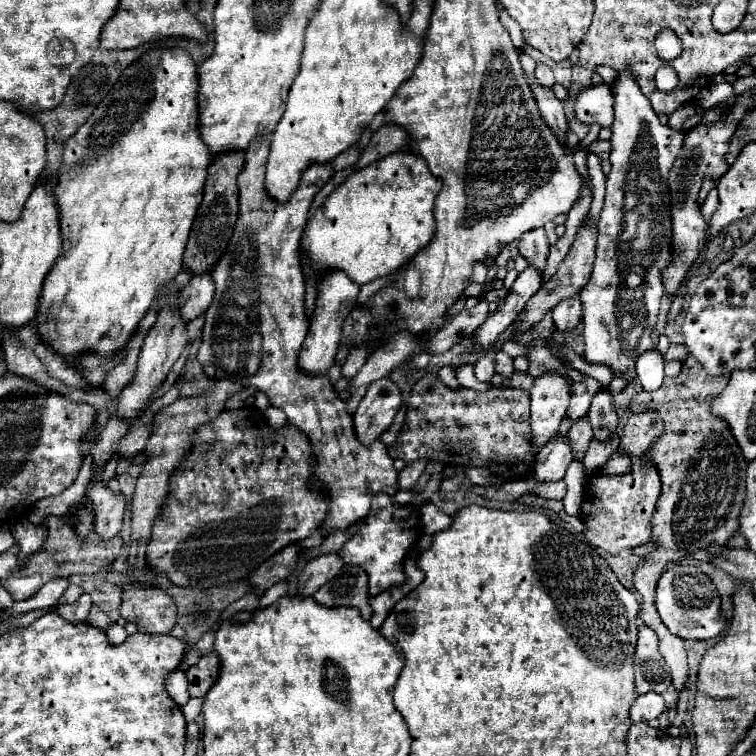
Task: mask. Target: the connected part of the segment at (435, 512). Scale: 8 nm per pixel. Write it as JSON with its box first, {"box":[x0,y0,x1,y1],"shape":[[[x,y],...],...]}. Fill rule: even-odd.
{"box":[421,503,451,535],"shape":[[[433,503],[421,507],[421,521],[423,521],[423,531],[429,535],[435,535],[451,525],[451,517],[445,515],[441,509],[437,509]]]}

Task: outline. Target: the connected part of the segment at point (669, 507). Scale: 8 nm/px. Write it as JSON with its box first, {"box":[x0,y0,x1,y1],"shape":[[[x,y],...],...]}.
{"box":[629,355,747,693],"shape":[[[689,355],[683,361],[683,369],[677,377],[665,377],[659,389],[661,399],[657,399],[653,393],[643,393],[635,395],[629,407],[635,413],[657,409],[665,425],[663,435],[645,453],[645,459],[657,467],[661,477],[661,495],[651,519],[651,543],[657,549],[643,555],[639,567],[633,573],[633,585],[641,595],[643,625],[655,631],[659,639],[659,651],[671,669],[673,687],[677,693],[681,693],[687,681],[687,651],[683,639],[671,635],[659,619],[655,607],[655,587],[659,575],[663,575],[669,563],[677,563],[709,545],[725,545],[739,529],[739,513],[745,501],[747,461],[743,459],[727,423],[715,419],[709,411],[711,401],[719,395],[727,381],[729,379],[725,375],[709,377],[703,365],[697,363],[693,355]]]}

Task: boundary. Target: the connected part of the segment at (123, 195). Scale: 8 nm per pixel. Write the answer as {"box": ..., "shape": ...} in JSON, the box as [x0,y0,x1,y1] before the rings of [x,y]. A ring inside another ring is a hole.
{"box":[37,49,211,367],"shape":[[[153,49],[145,53],[139,61],[129,65],[119,81],[115,83],[109,97],[105,97],[99,107],[93,111],[93,115],[79,127],[79,131],[67,139],[63,149],[63,159],[57,169],[57,179],[53,185],[55,205],[59,209],[59,227],[61,227],[61,239],[63,239],[63,253],[51,267],[51,271],[45,275],[43,291],[39,297],[39,323],[37,333],[43,343],[47,343],[53,351],[57,351],[69,365],[75,367],[75,355],[79,351],[99,351],[99,355],[111,355],[111,351],[119,351],[123,343],[127,343],[145,313],[149,311],[155,297],[175,279],[175,275],[181,271],[181,259],[185,251],[185,243],[193,225],[193,219],[197,215],[197,207],[203,197],[203,183],[205,175],[211,163],[211,155],[203,139],[199,137],[199,125],[197,125],[197,65],[183,49]]]}

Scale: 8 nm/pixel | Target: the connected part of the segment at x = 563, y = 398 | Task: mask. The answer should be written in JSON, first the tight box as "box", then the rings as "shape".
{"box":[531,373,569,453],"shape":[[[545,373],[531,387],[531,447],[539,453],[551,437],[557,435],[559,423],[569,407],[569,381],[557,373]]]}

